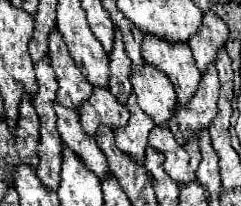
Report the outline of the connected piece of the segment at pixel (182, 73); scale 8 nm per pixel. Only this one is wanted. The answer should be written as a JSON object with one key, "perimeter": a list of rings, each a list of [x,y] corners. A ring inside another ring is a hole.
{"perimeter":[[[144,34],[142,58],[168,74],[178,94],[178,102],[186,104],[192,98],[200,80],[200,70],[186,42],[168,42],[154,34]]]}

